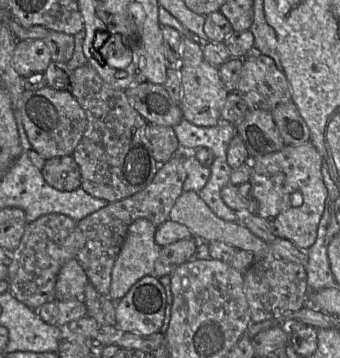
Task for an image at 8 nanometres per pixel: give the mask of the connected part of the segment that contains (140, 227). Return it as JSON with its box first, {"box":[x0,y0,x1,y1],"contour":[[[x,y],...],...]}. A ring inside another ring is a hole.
{"box":[108,218,162,301],"contour":[[[144,218],[135,220],[129,226],[112,269],[108,297],[113,301],[122,299],[136,282],[152,274],[162,248],[155,241],[156,228]]]}

